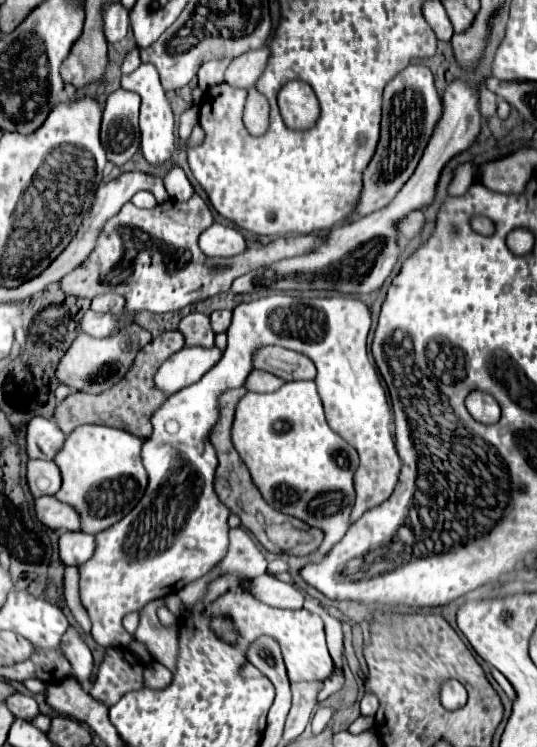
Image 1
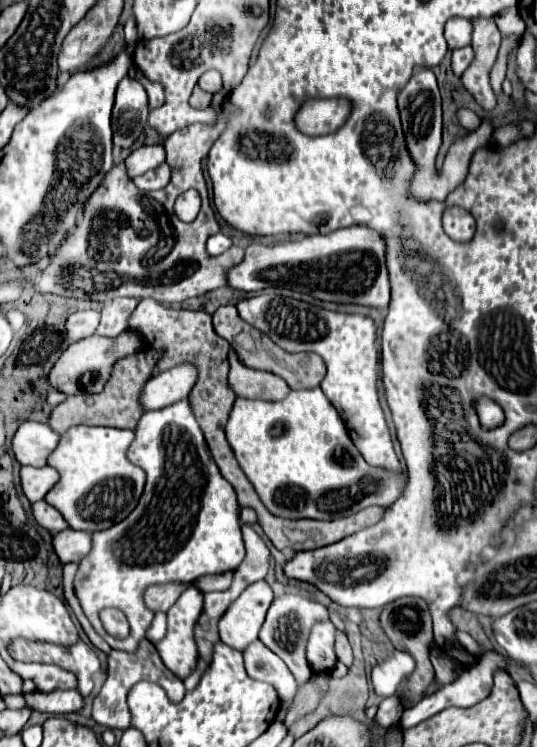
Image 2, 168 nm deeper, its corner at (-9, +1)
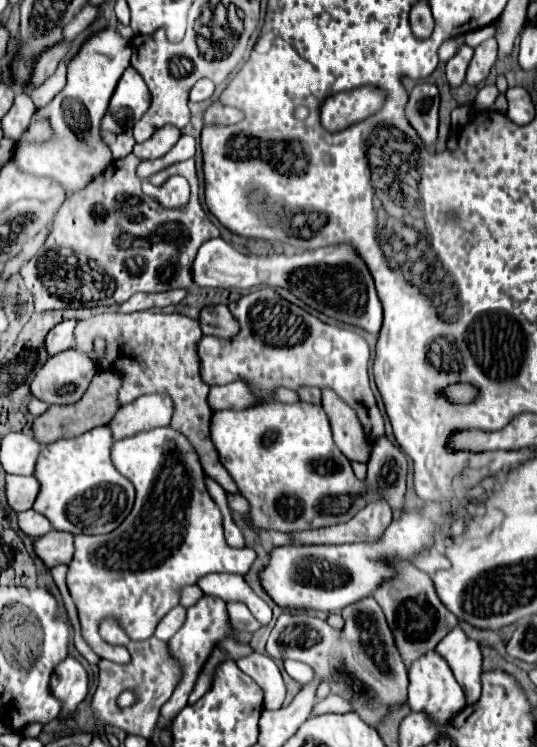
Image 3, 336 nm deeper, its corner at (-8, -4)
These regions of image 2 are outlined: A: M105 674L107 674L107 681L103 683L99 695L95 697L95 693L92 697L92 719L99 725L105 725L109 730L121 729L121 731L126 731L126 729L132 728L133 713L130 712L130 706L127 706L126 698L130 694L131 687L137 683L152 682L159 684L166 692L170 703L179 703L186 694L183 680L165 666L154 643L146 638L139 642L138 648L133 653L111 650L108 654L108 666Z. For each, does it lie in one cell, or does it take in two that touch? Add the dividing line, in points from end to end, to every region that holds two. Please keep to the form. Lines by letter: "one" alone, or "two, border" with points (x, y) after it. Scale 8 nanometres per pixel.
A: one

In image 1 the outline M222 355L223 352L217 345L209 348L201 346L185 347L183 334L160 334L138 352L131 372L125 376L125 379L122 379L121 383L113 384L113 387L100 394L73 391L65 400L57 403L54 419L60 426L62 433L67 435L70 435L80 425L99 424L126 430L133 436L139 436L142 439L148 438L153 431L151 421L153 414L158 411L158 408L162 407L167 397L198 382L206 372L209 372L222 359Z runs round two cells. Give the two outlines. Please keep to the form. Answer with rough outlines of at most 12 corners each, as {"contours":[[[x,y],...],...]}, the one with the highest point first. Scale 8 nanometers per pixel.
{"contours":[[[160,334],[131,372],[100,394],[73,391],[54,419],[126,430],[142,439],[168,397],[155,374],[185,348],[183,334]],[[217,345],[185,347],[154,381],[166,395],[198,382],[222,359]]]}

